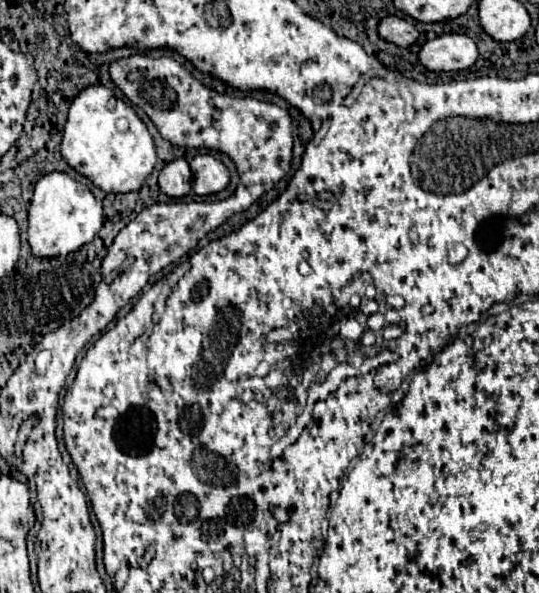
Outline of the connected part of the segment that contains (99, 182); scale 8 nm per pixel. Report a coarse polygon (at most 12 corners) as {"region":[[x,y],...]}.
{"region":[[105,85],[71,103],[63,159],[107,193],[139,189],[153,139]]}

